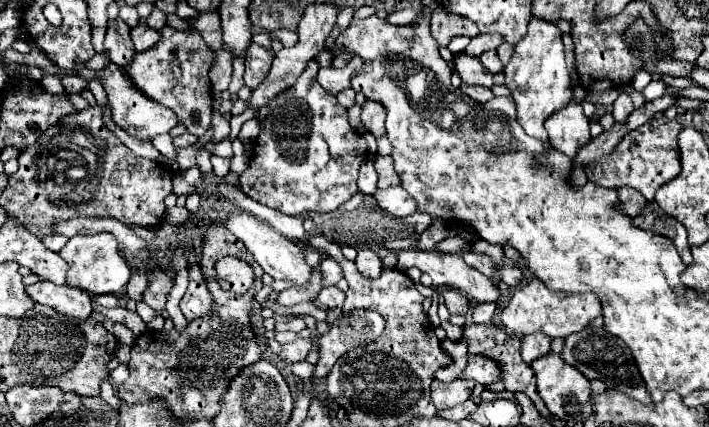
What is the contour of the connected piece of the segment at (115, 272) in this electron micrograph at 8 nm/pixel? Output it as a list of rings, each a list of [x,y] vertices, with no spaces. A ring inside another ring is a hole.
[[[98,233],[98,235],[90,235],[90,237],[76,235],[64,245],[60,255],[70,265],[66,283],[72,287],[86,289],[92,295],[118,293],[118,291],[122,291],[122,287],[128,283],[128,279],[132,275],[130,265],[126,263],[126,259],[122,257],[120,249],[118,249],[118,241],[110,233]]]

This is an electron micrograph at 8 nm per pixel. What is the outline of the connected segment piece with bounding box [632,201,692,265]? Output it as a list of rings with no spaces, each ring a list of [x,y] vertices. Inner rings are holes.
[[[650,201],[648,207],[638,217],[634,217],[632,221],[634,221],[634,225],[638,225],[642,229],[650,229],[654,233],[660,233],[660,235],[672,239],[680,257],[682,257],[682,261],[686,265],[692,261],[684,225],[680,221],[674,221],[674,217],[670,217],[668,213],[662,213],[662,209],[658,209],[658,205],[654,201]]]

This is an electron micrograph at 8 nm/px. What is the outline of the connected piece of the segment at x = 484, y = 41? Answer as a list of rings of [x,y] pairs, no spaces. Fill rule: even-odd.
[[[478,35],[472,37],[468,47],[464,49],[464,53],[470,53],[470,57],[478,57],[488,49],[498,49],[498,45],[502,45],[502,37],[500,35]]]

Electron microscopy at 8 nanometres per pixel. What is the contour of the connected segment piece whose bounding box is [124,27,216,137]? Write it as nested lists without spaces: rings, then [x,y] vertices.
[[[162,27],[158,47],[146,53],[138,53],[124,71],[142,93],[170,107],[176,113],[178,123],[182,123],[188,133],[202,137],[208,131],[212,119],[212,85],[208,71],[214,65],[214,55],[216,51],[202,39],[196,29],[180,31]]]

